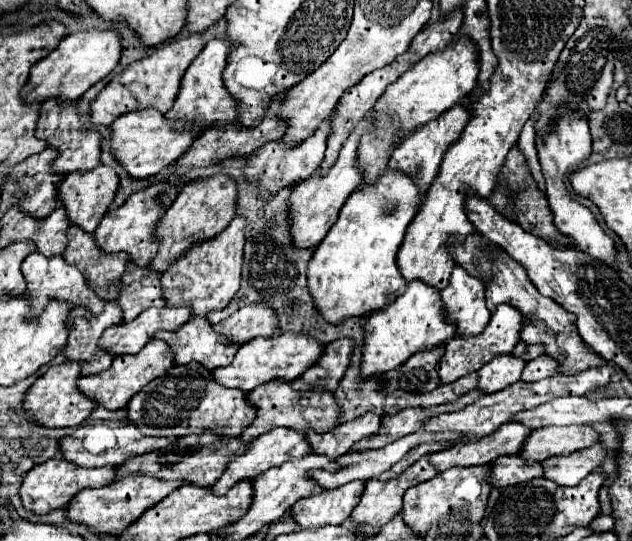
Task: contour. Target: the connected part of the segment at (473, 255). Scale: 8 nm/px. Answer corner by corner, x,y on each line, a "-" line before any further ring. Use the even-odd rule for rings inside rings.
474,232
464,240
450,238
448,254
452,254
452,260
458,266
462,266
464,270
468,270
468,274
474,274
476,278
484,278
486,306
490,312
496,312
498,304
510,304
520,310
520,314
524,318
524,324
520,330
520,340
524,344
544,344
542,354
546,354
558,362
558,374
578,374
580,370
606,364
606,360
600,354
592,352
582,342
582,338
576,330
576,324
574,324
576,316
568,314
560,304
552,302
550,298
544,298
536,290
536,286
532,284
532,280
528,278
524,268
520,266
520,262
512,260
504,250
500,250
496,254
488,254
488,250
484,250
484,238
478,232

